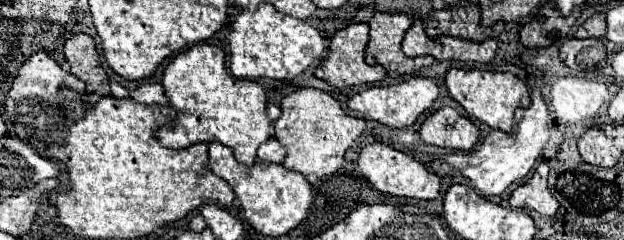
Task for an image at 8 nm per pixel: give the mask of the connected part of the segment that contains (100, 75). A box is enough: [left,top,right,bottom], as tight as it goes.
[64,33,110,105]

